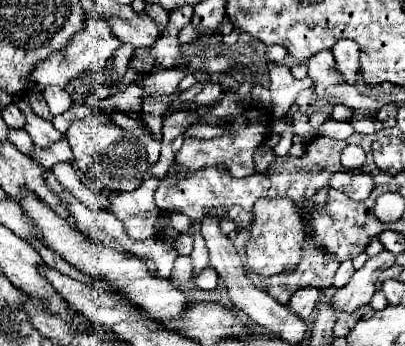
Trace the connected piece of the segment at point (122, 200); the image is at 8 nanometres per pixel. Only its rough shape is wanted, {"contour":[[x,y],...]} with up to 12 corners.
{"contour":[[158,178],[110,196],[110,212],[132,240],[158,236]]}

